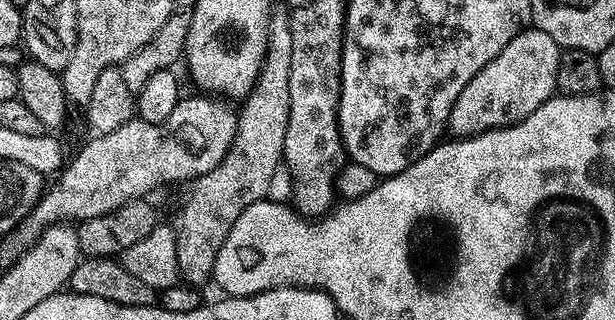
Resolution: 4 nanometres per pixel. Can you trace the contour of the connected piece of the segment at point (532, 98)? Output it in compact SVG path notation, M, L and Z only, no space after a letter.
M526 28L463 88L449 115L448 129L459 138L515 124L552 99L557 90L561 49L549 34Z

